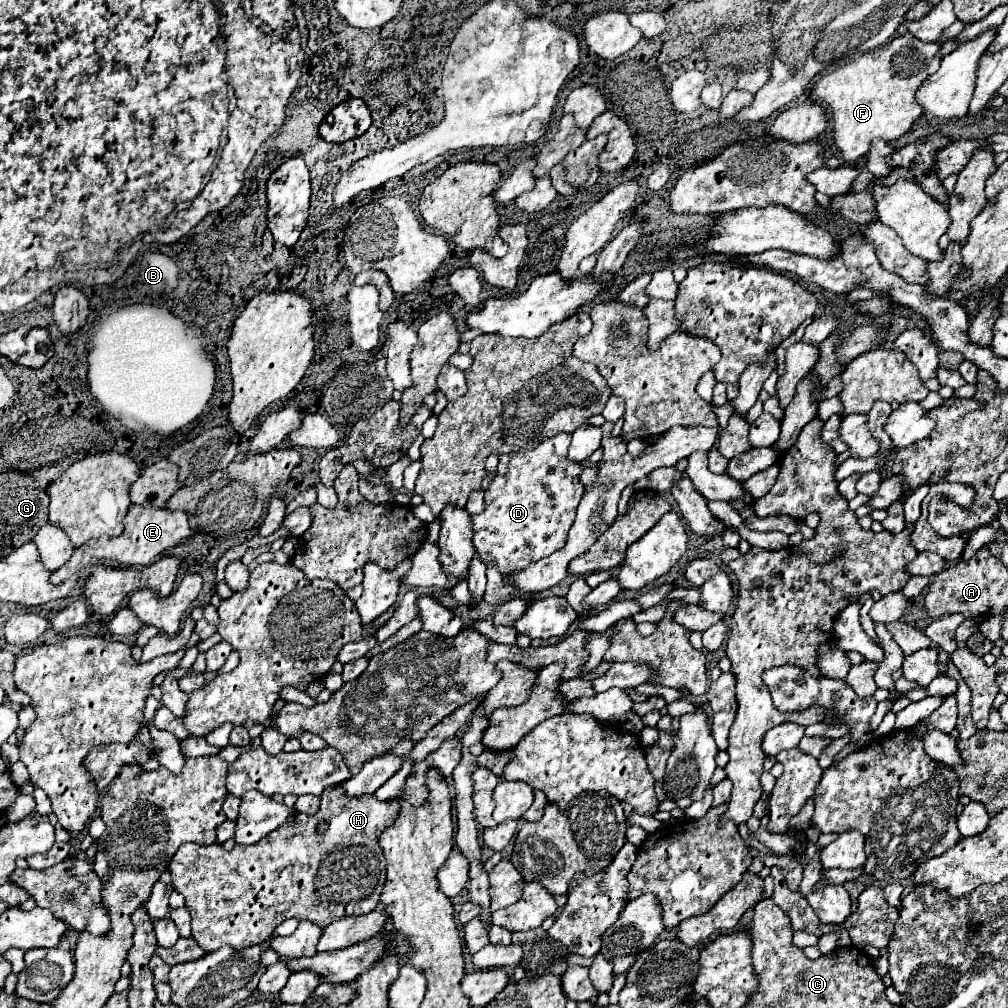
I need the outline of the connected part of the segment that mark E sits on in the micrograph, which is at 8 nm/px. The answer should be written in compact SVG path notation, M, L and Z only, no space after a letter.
M131 506L129 512L127 512L127 516L123 518L123 524L125 524L125 532L121 536L115 536L115 538L109 538L109 536L105 536L105 538L93 538L93 540L81 544L73 552L71 560L65 566L61 566L59 570L53 572L51 582L53 584L65 582L65 578L81 572L89 564L95 564L95 562L101 562L101 560L105 560L105 564L109 562L109 566L115 566L115 568L153 564L167 550L185 544L195 534L191 530L191 526L189 526L189 516L185 512L181 512L181 510L171 512L171 510L165 510L165 508Z

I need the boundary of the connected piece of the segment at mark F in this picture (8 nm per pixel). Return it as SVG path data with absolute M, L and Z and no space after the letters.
M903 34L889 40L885 46L865 52L861 58L825 74L813 88L813 96L833 110L835 144L845 162L855 162L869 152L873 138L893 142L911 130L923 114L915 90L937 72L941 44L921 42L913 34Z

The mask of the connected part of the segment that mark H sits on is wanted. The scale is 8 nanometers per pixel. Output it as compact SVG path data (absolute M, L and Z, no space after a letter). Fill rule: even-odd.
M329 786L329 790L321 794L321 806L315 816L293 814L289 822L273 830L269 838L261 838L261 842L249 846L235 844L231 852L217 842L211 846L181 846L169 862L169 872L173 888L185 896L185 906L191 912L195 942L205 952L213 952L225 944L231 944L235 950L243 950L269 940L273 930L289 918L309 920L319 928L325 928L337 918L367 914L379 904L379 896L385 886L385 856L379 846L379 836L387 826L393 826L399 816L399 808L399 800L379 802L375 796L345 798L345 794L341 794L341 786ZM321 820L329 824L323 836L317 834L317 824Z

